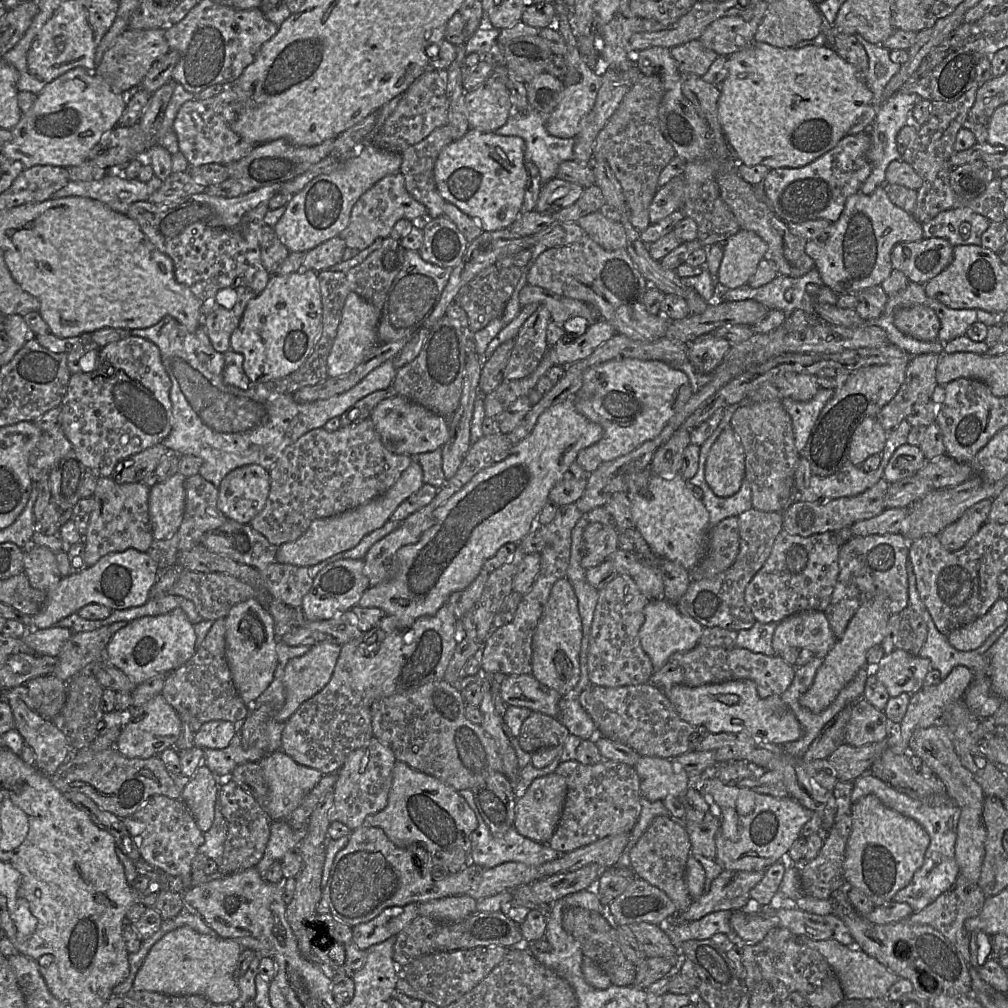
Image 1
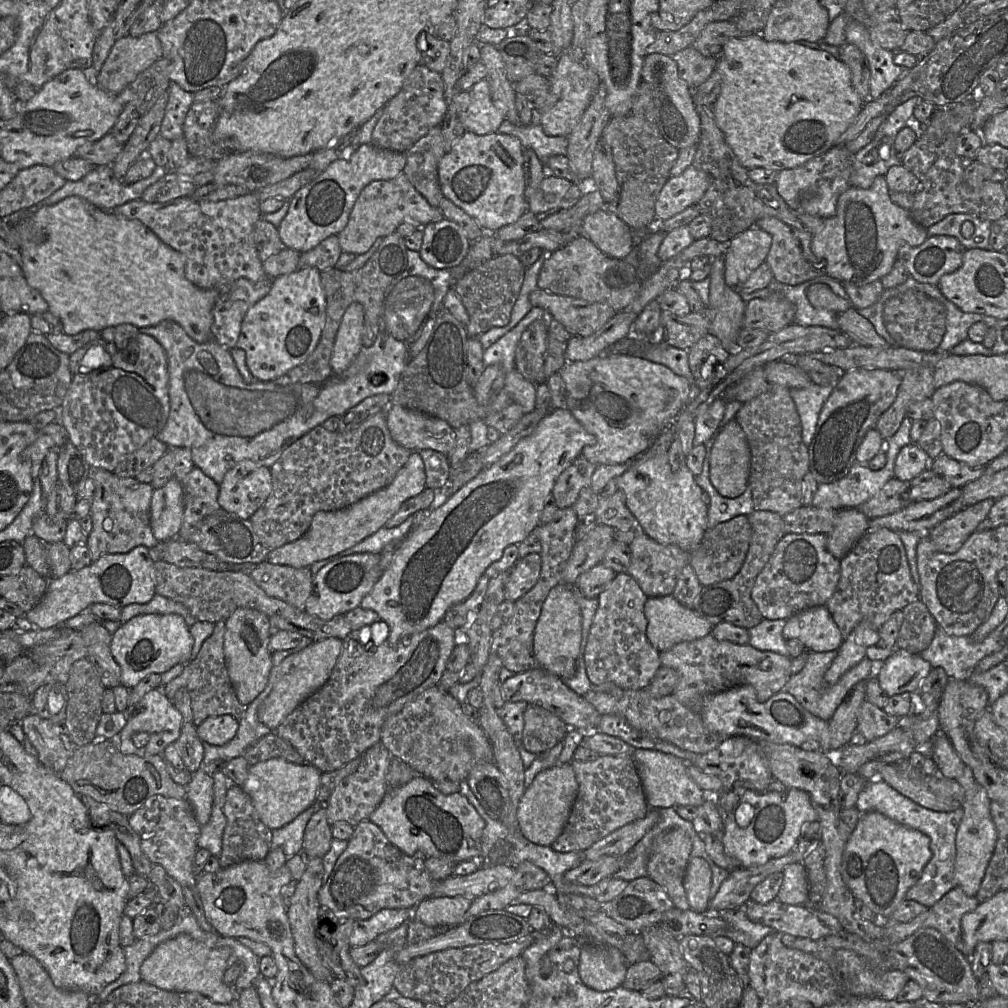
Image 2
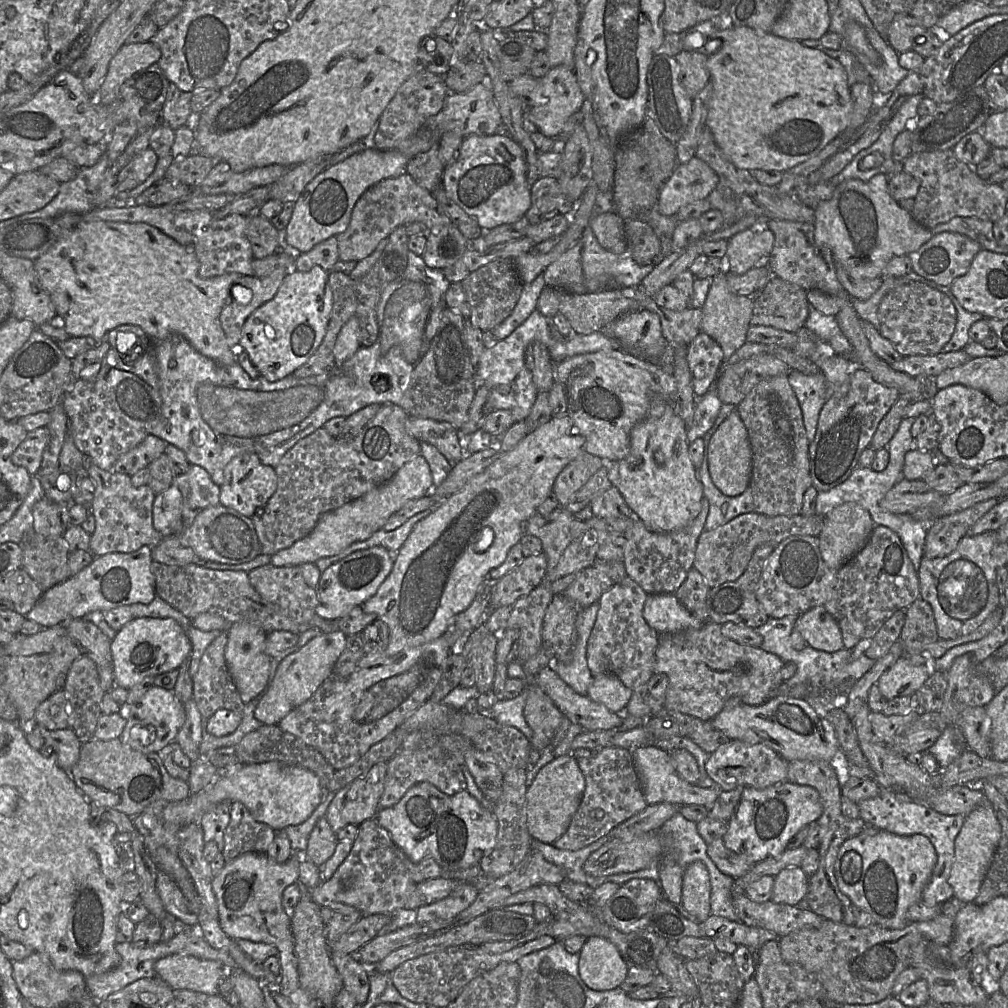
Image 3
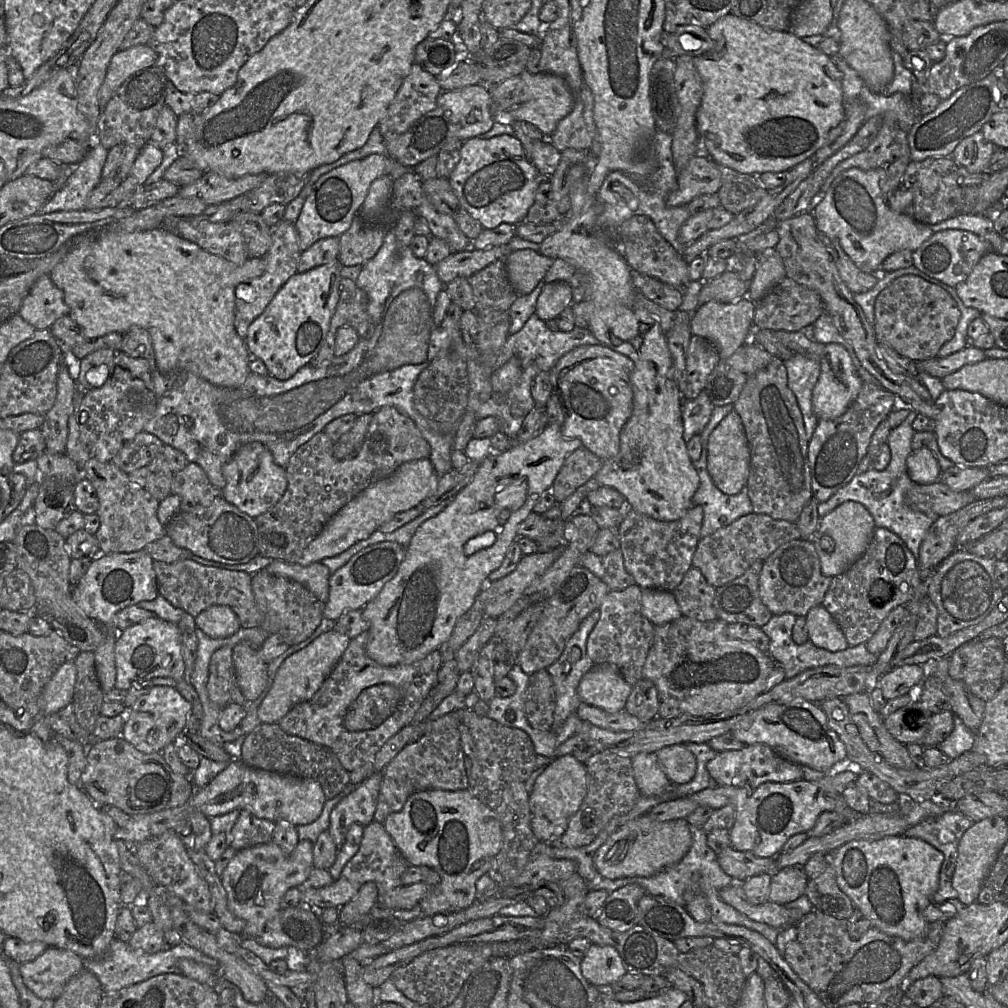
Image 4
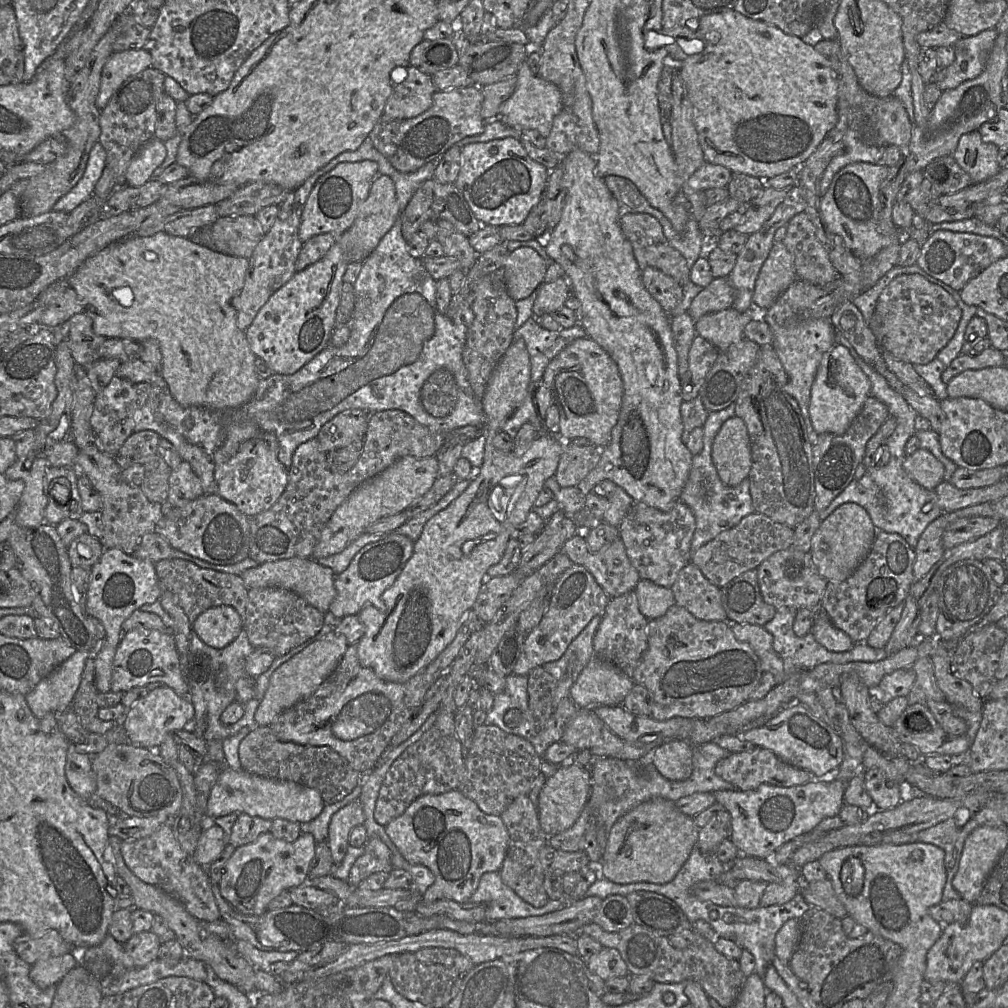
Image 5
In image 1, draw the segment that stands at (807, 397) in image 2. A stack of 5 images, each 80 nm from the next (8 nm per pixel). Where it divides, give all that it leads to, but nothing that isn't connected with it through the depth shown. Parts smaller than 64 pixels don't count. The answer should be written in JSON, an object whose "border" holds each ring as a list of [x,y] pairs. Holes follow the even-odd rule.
{"border":[[[820,387],[809,401],[798,402],[789,398],[782,400],[785,410],[791,417],[795,448],[799,453],[804,450],[820,413],[833,397],[834,391]]]}

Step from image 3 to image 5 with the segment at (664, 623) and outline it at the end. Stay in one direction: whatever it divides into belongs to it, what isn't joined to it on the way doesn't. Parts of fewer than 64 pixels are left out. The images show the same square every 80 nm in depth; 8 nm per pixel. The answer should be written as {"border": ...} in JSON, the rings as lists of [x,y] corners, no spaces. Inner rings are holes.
{"border":[[[640,580],[635,588],[638,607],[647,620],[663,616],[675,604],[671,588],[664,588],[649,580]]]}

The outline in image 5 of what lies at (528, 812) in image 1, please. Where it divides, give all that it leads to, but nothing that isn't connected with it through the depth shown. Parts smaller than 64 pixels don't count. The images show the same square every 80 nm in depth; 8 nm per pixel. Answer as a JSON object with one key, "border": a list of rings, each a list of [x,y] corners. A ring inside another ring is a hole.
{"border":[[[569,758],[560,765],[555,774],[546,779],[536,806],[540,826],[548,837],[564,832],[576,822],[587,802],[590,789],[588,767],[579,766],[569,761]]]}

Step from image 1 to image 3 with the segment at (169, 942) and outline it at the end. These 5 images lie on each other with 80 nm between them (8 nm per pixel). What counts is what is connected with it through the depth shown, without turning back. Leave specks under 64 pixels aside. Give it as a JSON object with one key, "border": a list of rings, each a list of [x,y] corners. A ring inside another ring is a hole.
{"border":[[[173,954],[159,959],[154,966],[156,976],[175,989],[188,989],[208,995],[219,994],[220,978],[227,974],[220,961],[200,959],[189,954]]]}

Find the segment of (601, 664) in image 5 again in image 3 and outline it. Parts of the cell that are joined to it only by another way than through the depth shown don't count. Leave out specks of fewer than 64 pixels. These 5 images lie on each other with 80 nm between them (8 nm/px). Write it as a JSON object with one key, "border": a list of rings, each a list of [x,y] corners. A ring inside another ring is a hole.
{"border":[[[612,674],[598,675],[587,691],[587,696],[609,711],[623,714],[632,696],[633,691],[627,688],[616,676]]]}

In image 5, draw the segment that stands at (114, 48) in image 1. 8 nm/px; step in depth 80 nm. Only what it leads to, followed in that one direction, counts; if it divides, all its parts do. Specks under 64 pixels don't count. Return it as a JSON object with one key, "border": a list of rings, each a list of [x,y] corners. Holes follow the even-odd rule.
{"border":[[[144,48],[113,53],[102,69],[97,108],[103,110],[124,81],[150,66],[152,57]]]}

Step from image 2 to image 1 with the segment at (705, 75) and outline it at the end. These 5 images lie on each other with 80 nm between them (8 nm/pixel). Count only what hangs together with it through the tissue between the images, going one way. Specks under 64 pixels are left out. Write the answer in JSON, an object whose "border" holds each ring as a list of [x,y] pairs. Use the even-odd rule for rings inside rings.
{"border":[[[699,39],[673,47],[670,49],[670,54],[676,61],[681,74],[694,74],[700,77],[708,72],[718,57],[716,52],[706,48]]]}

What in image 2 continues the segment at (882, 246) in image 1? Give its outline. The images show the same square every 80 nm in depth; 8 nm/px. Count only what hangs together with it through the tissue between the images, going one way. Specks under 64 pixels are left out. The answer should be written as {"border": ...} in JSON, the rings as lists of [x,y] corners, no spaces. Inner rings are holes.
{"border":[[[885,176],[875,177],[868,189],[850,185],[837,200],[836,213],[825,219],[821,231],[813,235],[811,250],[824,259],[826,275],[841,283],[859,286],[887,275],[902,245],[916,247],[928,238],[927,228],[916,223],[909,210],[892,202]]]}

